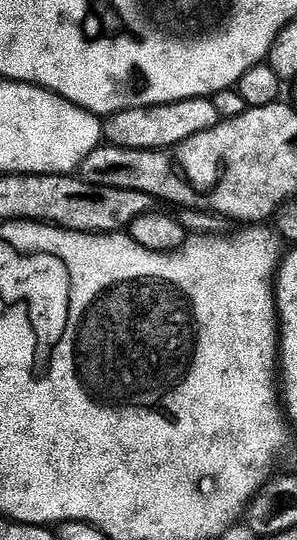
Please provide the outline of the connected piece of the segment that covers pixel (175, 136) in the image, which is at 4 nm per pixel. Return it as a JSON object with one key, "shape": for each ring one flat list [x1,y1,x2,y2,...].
{"shape":[[195,96,189,100,116,112,103,121,102,136,107,143,116,148,133,148,134,150,172,148,178,142,214,127,220,123,221,119,209,97]]}

